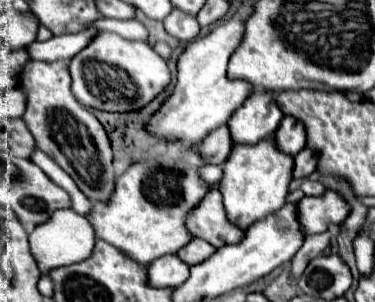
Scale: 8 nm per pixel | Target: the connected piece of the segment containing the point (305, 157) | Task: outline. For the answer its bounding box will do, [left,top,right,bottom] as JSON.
[292,148,316,178]

